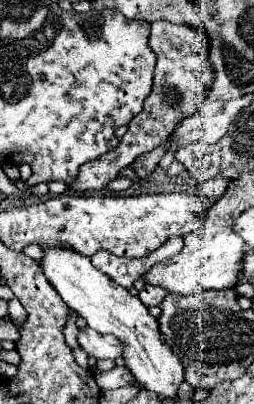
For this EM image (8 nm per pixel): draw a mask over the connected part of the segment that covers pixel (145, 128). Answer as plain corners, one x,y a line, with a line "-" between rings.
160,20
152,24
148,46
156,54
156,70
154,70
152,92
144,100
144,110
128,122
128,132
120,138
114,150
78,168
76,180
74,184
70,184
72,190
82,192
82,190
106,188
108,182
114,180
122,168
130,166
136,156
160,146
172,134
178,122
192,116
198,110
198,106
204,102
204,96
214,82
208,32
198,26
172,24
172,22

